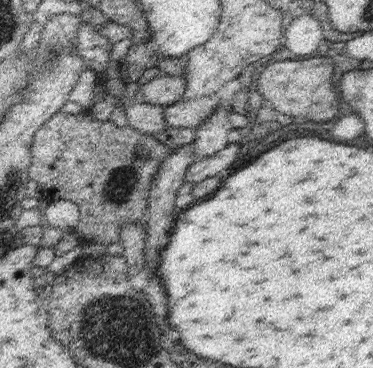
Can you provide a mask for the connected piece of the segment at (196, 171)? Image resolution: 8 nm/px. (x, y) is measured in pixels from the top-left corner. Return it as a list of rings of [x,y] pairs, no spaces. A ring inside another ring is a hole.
[[[236,136],[229,145],[229,148],[196,161],[189,169],[186,182],[193,182],[197,185],[204,180],[217,176],[217,174],[221,174],[221,172],[225,172],[225,170],[227,170],[229,166],[233,166],[233,162],[239,158],[239,152],[241,152],[241,146],[237,143]]]

